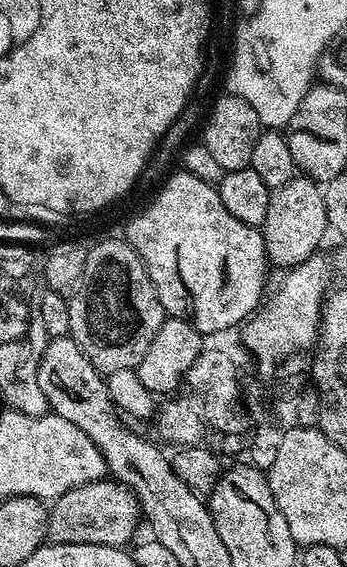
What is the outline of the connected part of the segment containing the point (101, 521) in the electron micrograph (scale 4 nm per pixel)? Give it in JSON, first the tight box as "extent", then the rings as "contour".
{"extent":[47,477,141,548],"contour":[[[104,477],[95,483],[69,489],[69,493],[50,504],[47,512],[47,538],[51,543],[65,545],[126,548],[136,538],[134,535],[139,523],[141,527],[141,512],[135,494],[124,483]]]}

